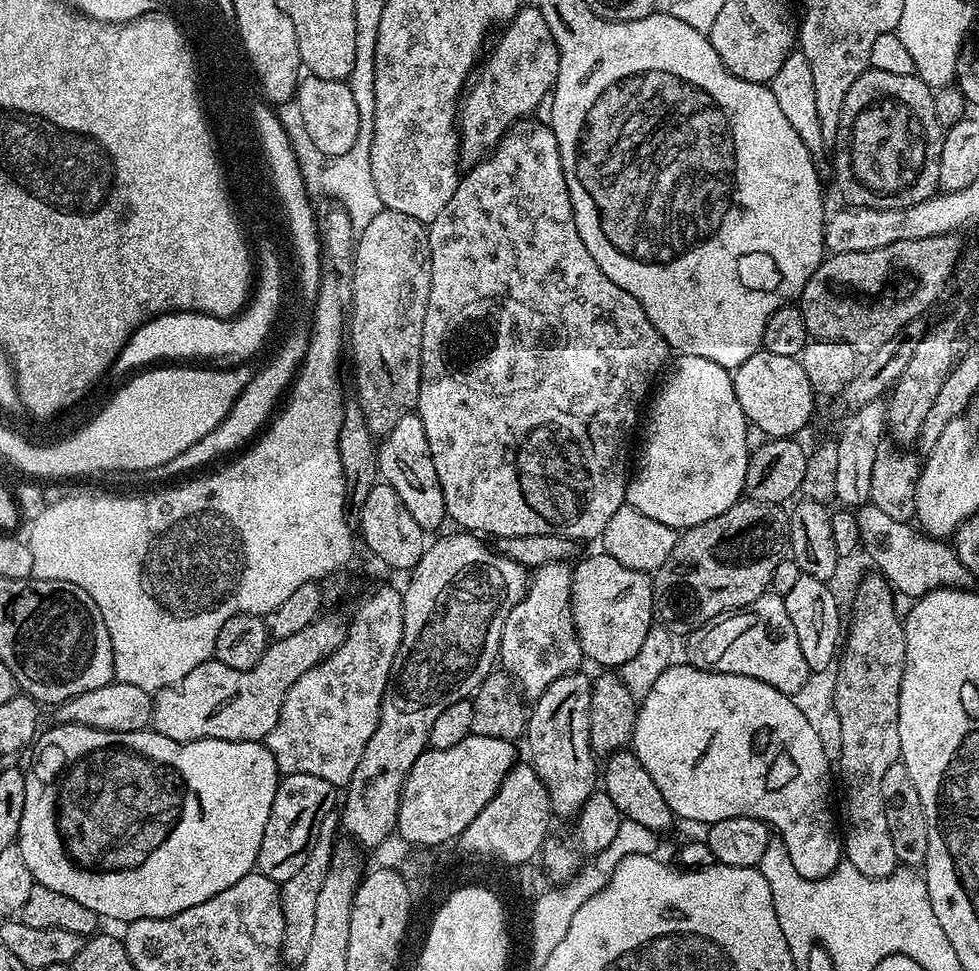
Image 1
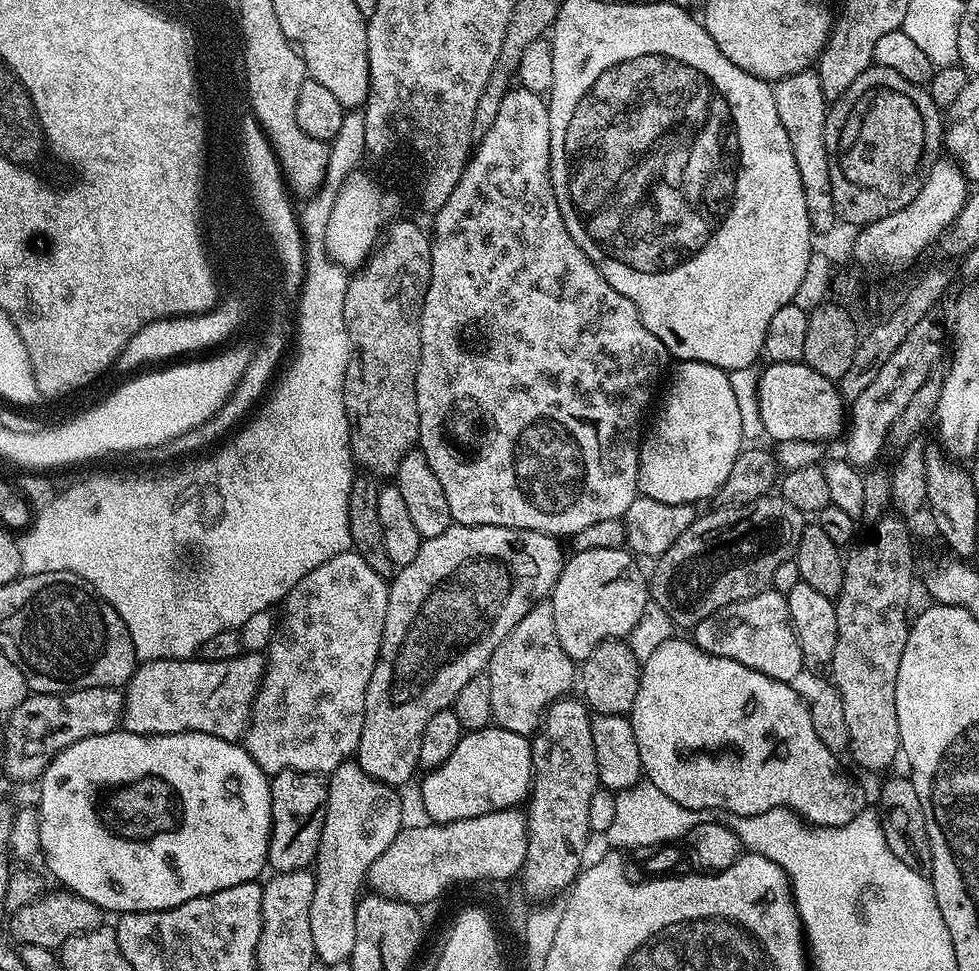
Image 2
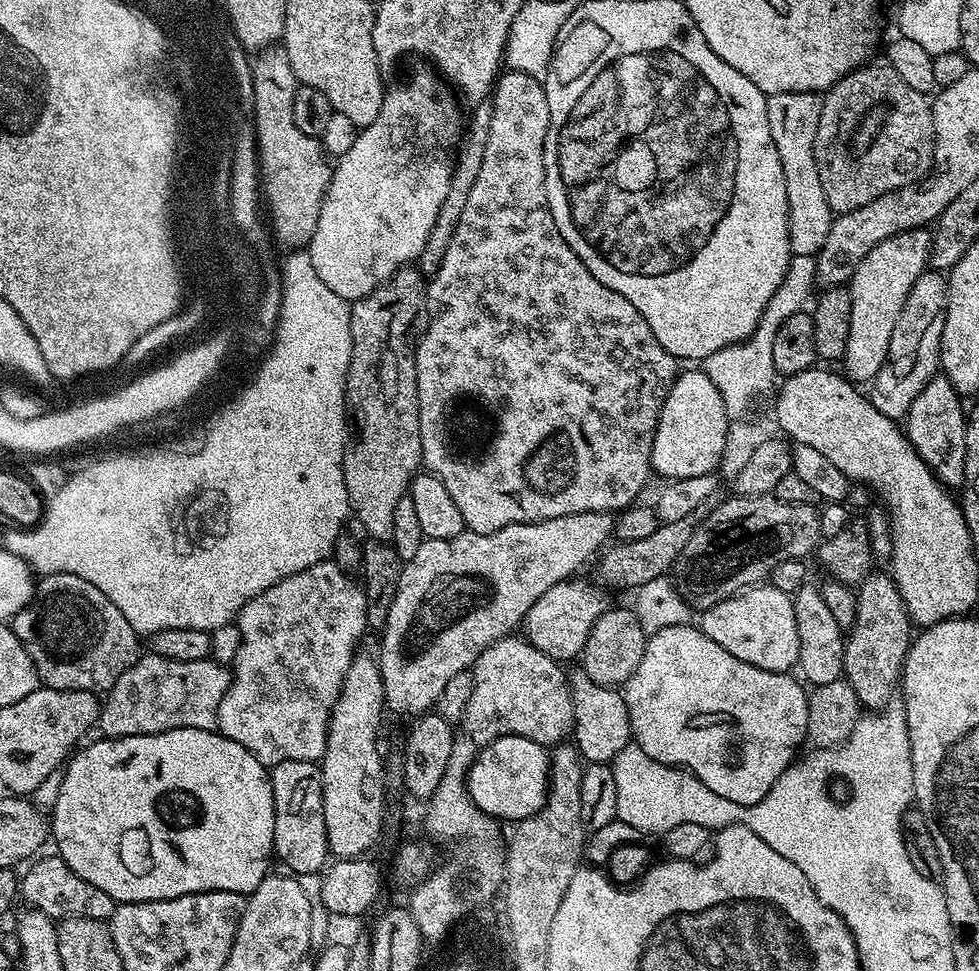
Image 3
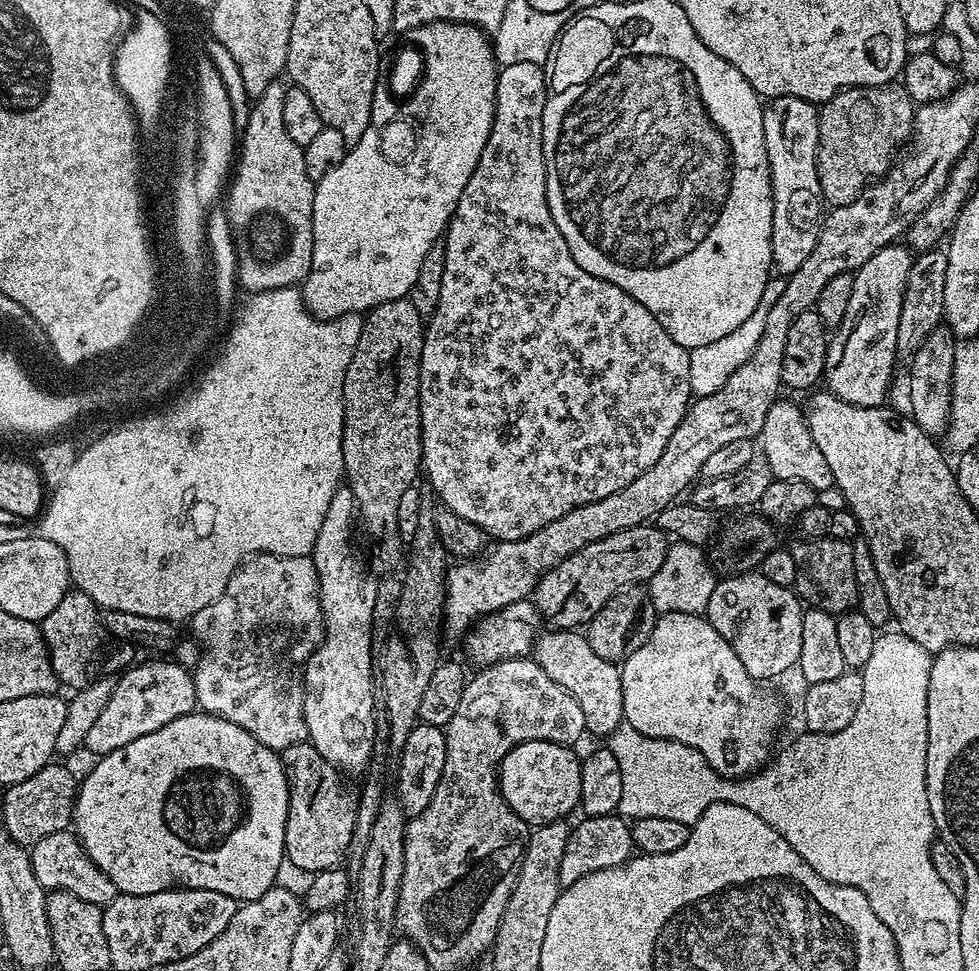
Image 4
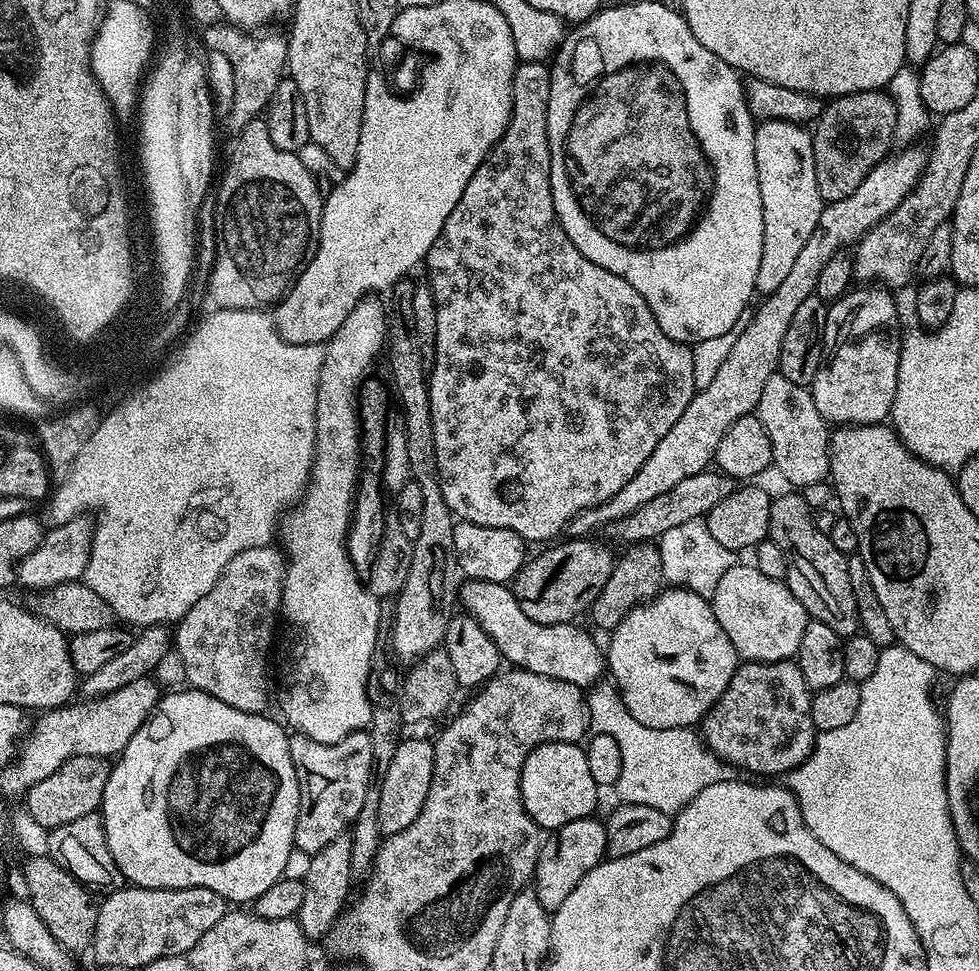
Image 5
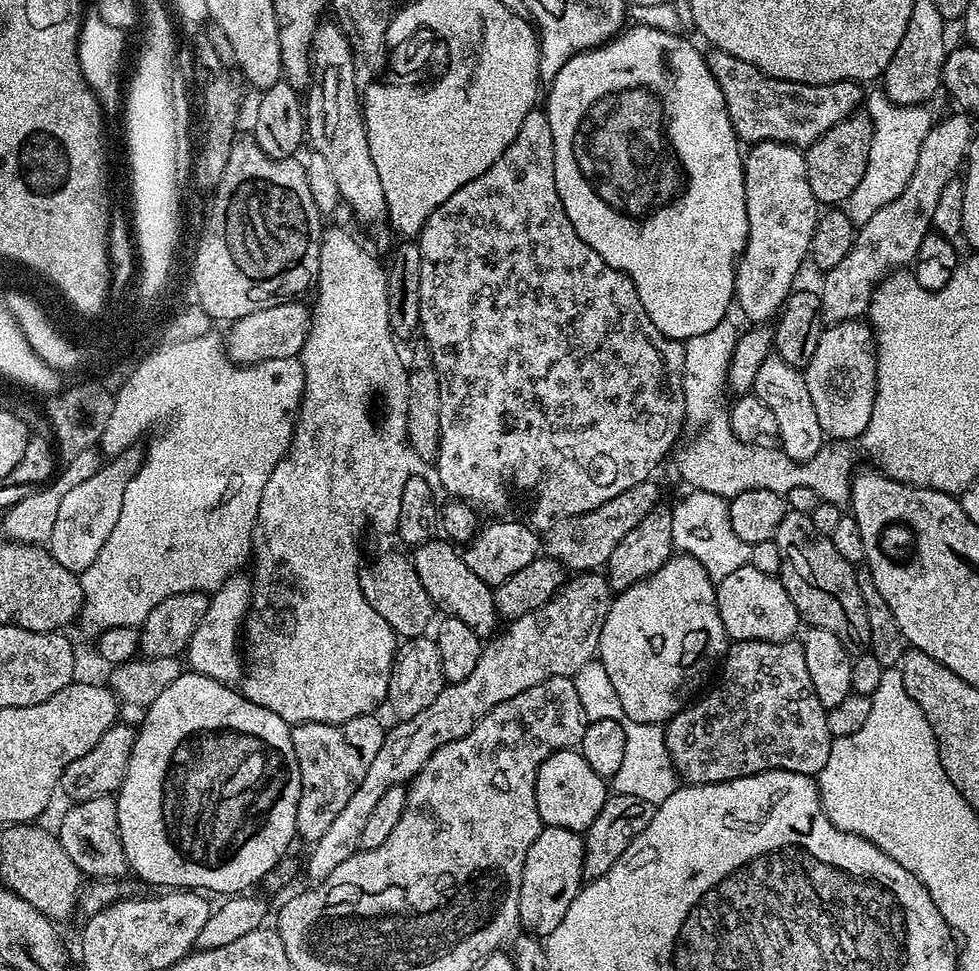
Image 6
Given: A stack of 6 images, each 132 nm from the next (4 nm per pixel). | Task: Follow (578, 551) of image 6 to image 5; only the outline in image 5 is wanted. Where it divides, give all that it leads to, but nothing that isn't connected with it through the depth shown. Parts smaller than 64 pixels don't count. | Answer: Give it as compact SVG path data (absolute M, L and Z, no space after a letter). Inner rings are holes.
M719 470L699 472L694 474L694 478L685 478L684 481L678 482L678 486L674 486L671 490L666 490L666 494L658 494L658 498L653 498L651 502L646 502L646 506L634 510L634 514L630 514L626 518L618 518L612 524L607 525L606 532L609 532L614 539L621 540L621 545L624 546L659 541L660 536L666 534L666 530L674 530L674 526L682 526L682 522L707 517L708 512L714 510L714 506L718 506L718 502L722 502L722 498L726 498L730 493L736 491L737 487L737 481L730 476L725 476Z

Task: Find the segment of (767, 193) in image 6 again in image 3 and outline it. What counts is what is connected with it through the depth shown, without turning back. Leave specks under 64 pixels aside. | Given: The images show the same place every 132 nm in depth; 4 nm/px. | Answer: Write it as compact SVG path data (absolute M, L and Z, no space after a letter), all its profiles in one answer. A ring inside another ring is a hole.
M787 92L768 97L770 134L774 134L774 146L778 146L778 159L782 162L782 174L786 174L786 196L788 198L788 225L793 256L815 256L830 234L834 219L832 208L826 202L822 181L818 178L818 166L814 162L814 134L818 134L818 118L822 114L823 99L814 92Z

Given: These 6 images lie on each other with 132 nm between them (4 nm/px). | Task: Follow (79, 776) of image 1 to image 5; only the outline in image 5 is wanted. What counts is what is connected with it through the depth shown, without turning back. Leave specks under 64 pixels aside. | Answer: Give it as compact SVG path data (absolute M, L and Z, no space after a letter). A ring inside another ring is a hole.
M191 686L161 695L147 722L134 734L134 738L130 738L124 751L115 757L98 809L104 818L106 846L110 846L110 854L114 854L114 862L129 885L138 888L205 888L214 890L214 894L226 902L232 903L233 900L236 903L233 905L244 906L247 900L248 903L255 902L259 896L266 894L266 890L270 890L270 886L287 873L284 871L288 868L288 859L294 856L294 826L300 809L300 783L294 762L290 762L289 733L279 719L271 720L270 717L258 712L234 710L234 706L226 706L226 702L218 702L218 698Z

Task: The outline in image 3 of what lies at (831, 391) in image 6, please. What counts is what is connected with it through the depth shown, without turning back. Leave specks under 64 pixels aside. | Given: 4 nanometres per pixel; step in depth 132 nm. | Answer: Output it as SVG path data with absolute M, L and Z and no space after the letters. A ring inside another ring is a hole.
M927 227L911 228L878 242L854 270L850 281L850 339L842 357L847 379L870 382L882 370L882 362L886 362L890 350L890 334L894 334L894 322L902 314L910 286L929 267L931 250L932 232Z

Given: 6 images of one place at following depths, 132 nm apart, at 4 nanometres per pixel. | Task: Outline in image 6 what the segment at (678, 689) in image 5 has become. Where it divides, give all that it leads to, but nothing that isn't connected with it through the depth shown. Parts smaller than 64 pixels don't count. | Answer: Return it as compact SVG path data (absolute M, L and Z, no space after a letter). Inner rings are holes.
M674 554L658 570L654 570L654 574L650 574L642 582L630 586L611 601L609 612L606 614L602 625L598 658L602 662L602 666L606 666L606 675L608 675L610 683L614 686L614 694L618 694L618 702L622 702L622 710L626 710L626 718L630 718L634 722L642 722L643 724L659 724L663 726L673 716L679 714L689 701L697 695L696 687L707 678L708 671L712 667L715 669L723 661L724 654L728 651L729 643L728 631L722 626L722 618L718 614L716 584L710 578L710 574L706 574L702 562L698 562L694 558L683 554Z

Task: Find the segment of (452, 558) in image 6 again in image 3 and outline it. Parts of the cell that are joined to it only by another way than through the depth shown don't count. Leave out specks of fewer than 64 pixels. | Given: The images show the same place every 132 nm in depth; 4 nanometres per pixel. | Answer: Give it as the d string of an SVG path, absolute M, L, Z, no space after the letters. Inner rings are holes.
M583 670L568 676L568 687L572 694L576 751L588 764L611 765L615 756L632 740L630 714L626 710L623 691L594 682Z

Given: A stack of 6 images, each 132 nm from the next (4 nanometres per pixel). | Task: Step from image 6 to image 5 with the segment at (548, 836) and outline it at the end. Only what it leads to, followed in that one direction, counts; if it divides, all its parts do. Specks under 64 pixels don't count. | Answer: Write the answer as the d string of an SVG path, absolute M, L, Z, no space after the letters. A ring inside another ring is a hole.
M587 816L574 822L566 822L566 826L555 829L552 836L543 841L540 845L540 853L536 859L536 870L534 873L534 891L538 902L548 913L555 912L562 902L566 902L566 897L582 882L582 878L594 866L598 866L601 860L605 859L608 851L608 835L604 829L605 821L596 820L592 816Z

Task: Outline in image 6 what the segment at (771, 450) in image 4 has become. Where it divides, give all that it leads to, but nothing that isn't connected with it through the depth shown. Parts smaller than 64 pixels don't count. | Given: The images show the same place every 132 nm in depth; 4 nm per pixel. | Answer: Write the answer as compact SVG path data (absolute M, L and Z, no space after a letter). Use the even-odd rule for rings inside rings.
M769 354L766 362L762 362L758 369L752 392L762 402L766 402L766 406L770 406L778 421L779 447L791 460L809 460L825 447L826 437L822 426L818 426L818 414L814 414L814 402L810 402L810 390L806 390L801 369L782 362L778 355Z

